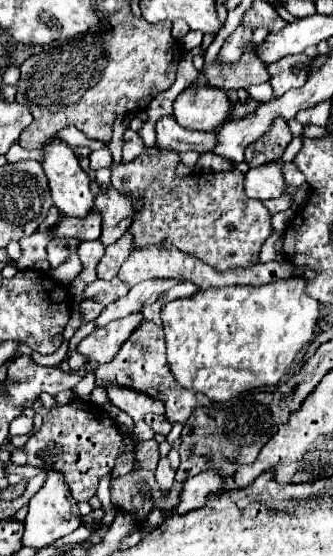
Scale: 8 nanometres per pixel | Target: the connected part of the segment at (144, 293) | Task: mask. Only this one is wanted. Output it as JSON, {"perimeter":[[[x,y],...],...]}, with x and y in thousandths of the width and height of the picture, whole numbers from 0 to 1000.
{"perimeter":[[[453,502],[453,505],[429,505],[429,509],[405,513],[375,534],[321,549],[309,556],[309,563],[285,574],[285,585],[315,588],[327,577],[381,570],[393,563],[417,563],[429,549],[465,545],[483,534],[483,527],[495,527],[520,513],[532,513],[532,505],[520,505],[520,502]]]}

